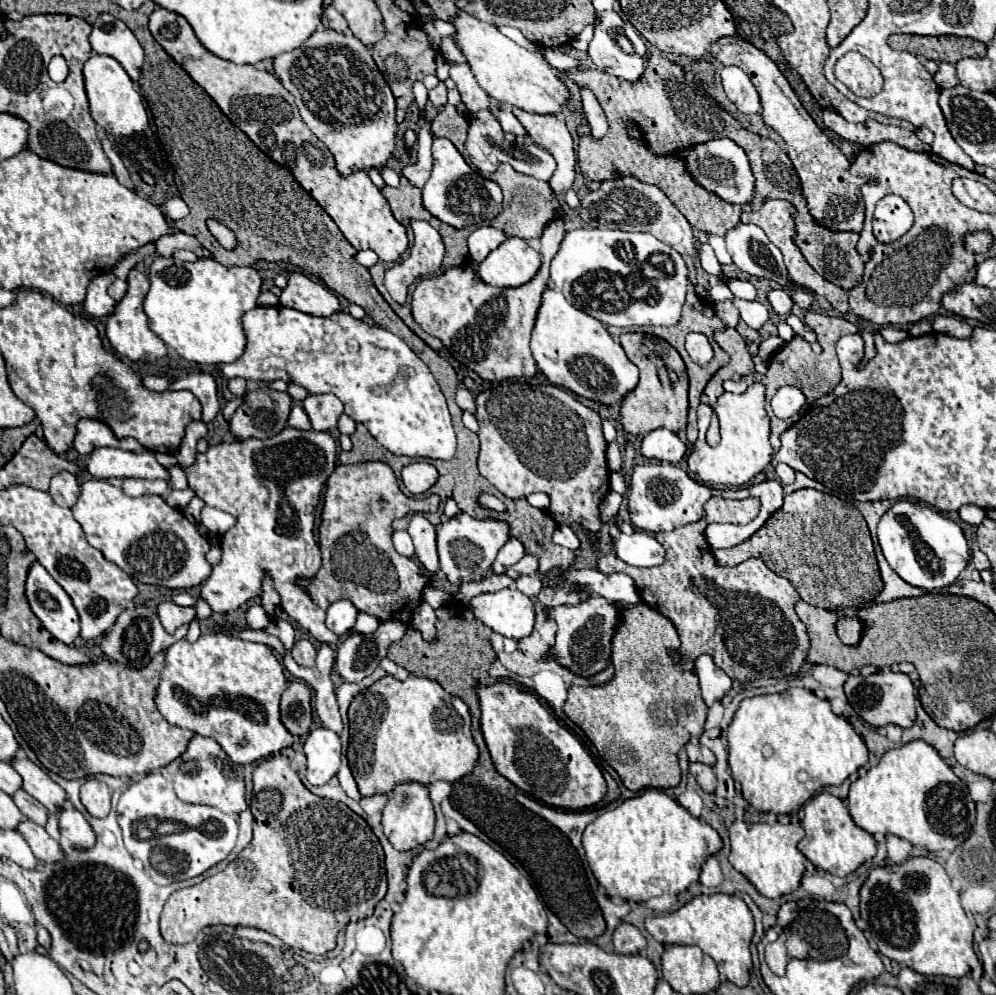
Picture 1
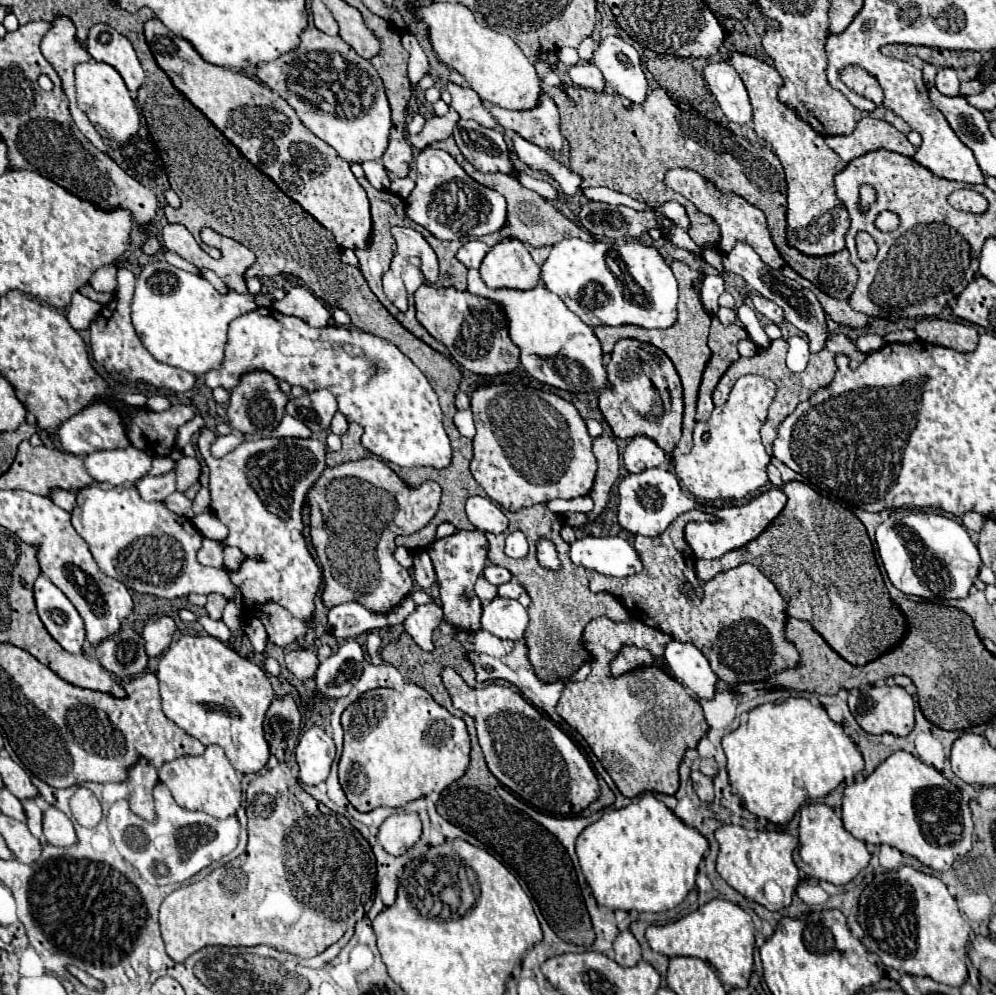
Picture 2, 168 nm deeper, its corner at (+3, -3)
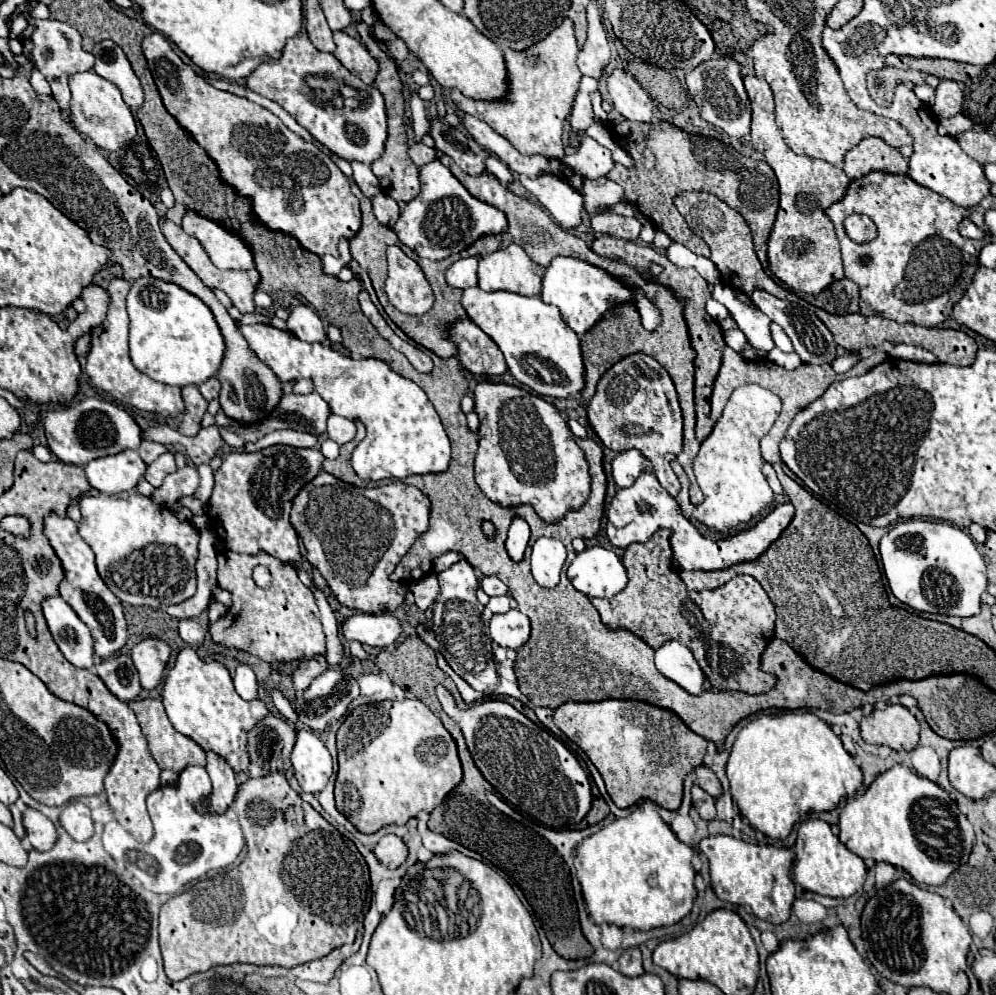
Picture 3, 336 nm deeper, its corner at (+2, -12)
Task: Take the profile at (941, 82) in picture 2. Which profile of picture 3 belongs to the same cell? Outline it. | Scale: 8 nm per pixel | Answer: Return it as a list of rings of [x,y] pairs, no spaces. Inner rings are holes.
[[[941,81],[939,87],[935,89],[935,93],[937,93],[937,99],[933,103],[933,113],[939,119],[953,117],[953,115],[957,115],[961,111],[964,94],[955,81]]]

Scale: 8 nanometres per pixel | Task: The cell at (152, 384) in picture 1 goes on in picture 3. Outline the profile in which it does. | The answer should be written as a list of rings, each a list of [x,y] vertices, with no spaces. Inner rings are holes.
[[[85,397],[81,401],[71,403],[69,407],[57,411],[45,411],[41,413],[41,417],[43,417],[49,449],[63,463],[87,465],[93,459],[115,455],[125,449],[137,451],[143,441],[141,427],[137,425],[131,413],[127,413],[125,409],[117,407],[111,401],[97,399],[97,397]]]

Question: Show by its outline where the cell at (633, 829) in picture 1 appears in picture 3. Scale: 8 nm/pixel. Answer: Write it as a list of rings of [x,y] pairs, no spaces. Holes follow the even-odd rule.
[[[651,801],[639,803],[633,813],[625,819],[617,819],[611,825],[605,825],[595,835],[587,837],[577,845],[574,851],[574,866],[581,889],[585,891],[585,903],[593,923],[615,923],[619,927],[633,929],[653,929],[663,925],[673,925],[691,913],[695,901],[695,869],[691,865],[695,851],[677,839],[671,827],[659,817]]]

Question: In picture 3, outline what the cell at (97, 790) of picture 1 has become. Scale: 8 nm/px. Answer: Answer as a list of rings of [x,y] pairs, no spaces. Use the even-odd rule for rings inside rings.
[[[69,801],[59,817],[59,823],[65,827],[65,831],[75,839],[75,841],[87,841],[95,829],[93,829],[93,819],[91,819],[91,809],[79,801]]]

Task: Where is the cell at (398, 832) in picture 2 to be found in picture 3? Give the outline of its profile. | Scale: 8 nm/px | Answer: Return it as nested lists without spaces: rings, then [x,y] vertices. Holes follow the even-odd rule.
[[[385,835],[385,837],[381,837],[381,841],[373,849],[373,853],[383,865],[387,865],[389,869],[397,869],[401,863],[405,863],[409,849],[399,835]]]

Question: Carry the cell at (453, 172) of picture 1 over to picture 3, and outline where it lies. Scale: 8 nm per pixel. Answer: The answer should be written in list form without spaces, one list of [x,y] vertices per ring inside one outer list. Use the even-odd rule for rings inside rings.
[[[439,159],[423,165],[419,177],[421,191],[415,199],[411,199],[411,203],[403,207],[393,231],[421,257],[445,259],[449,255],[459,255],[483,235],[499,235],[507,229],[507,217],[503,211],[475,199]]]

